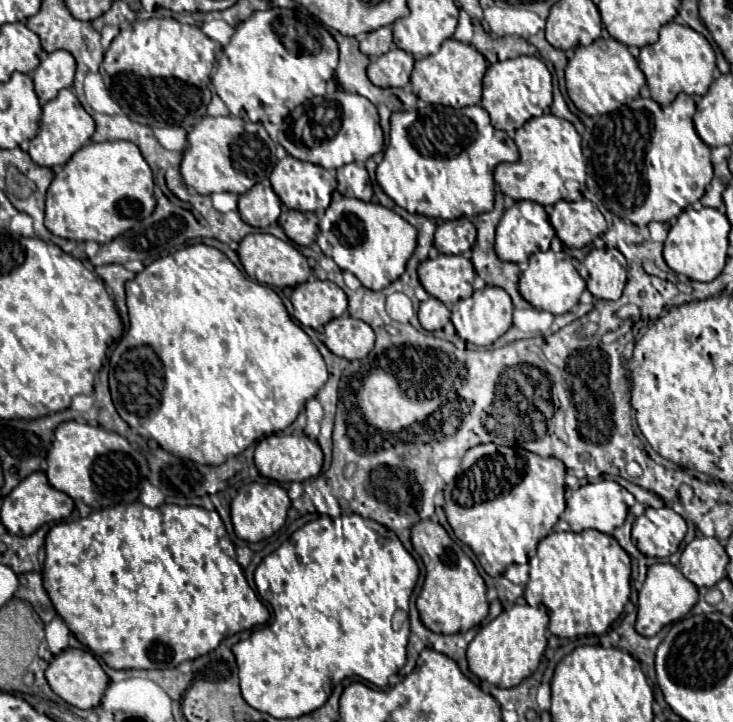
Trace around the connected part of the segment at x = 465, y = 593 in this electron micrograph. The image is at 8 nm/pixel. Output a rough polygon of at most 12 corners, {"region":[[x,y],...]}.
{"region":[[439,523],[413,525],[427,571],[417,609],[433,633],[489,613],[475,563]]}

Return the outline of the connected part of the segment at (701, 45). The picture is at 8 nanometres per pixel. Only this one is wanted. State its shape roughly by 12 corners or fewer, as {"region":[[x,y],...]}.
{"region":[[671,21],[641,49],[651,99],[705,95],[715,51]]}

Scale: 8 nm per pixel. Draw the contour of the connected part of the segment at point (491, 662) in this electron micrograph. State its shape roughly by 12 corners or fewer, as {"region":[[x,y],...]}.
{"region":[[513,605],[467,647],[471,673],[515,687],[539,667],[547,609]]}

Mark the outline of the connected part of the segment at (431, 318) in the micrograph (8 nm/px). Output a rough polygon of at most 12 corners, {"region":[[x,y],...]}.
{"region":[[435,297],[419,305],[419,323],[427,331],[443,329],[451,311]]}

